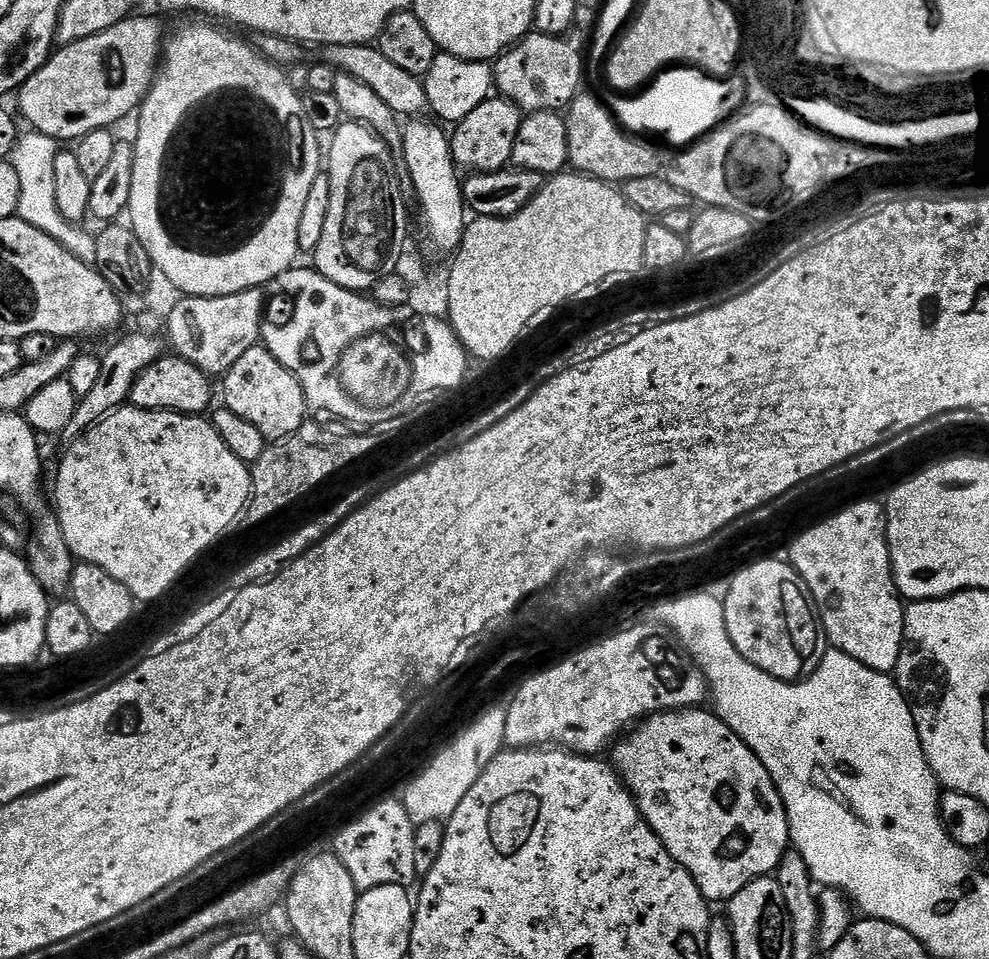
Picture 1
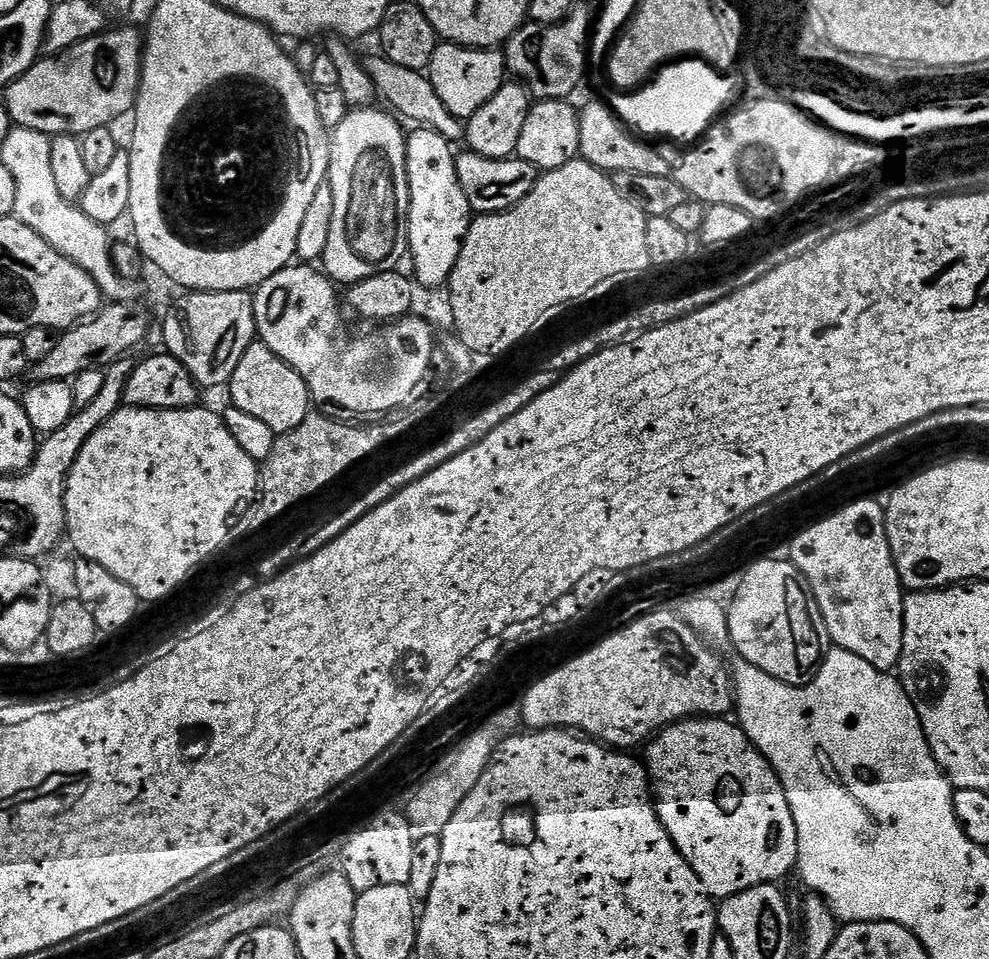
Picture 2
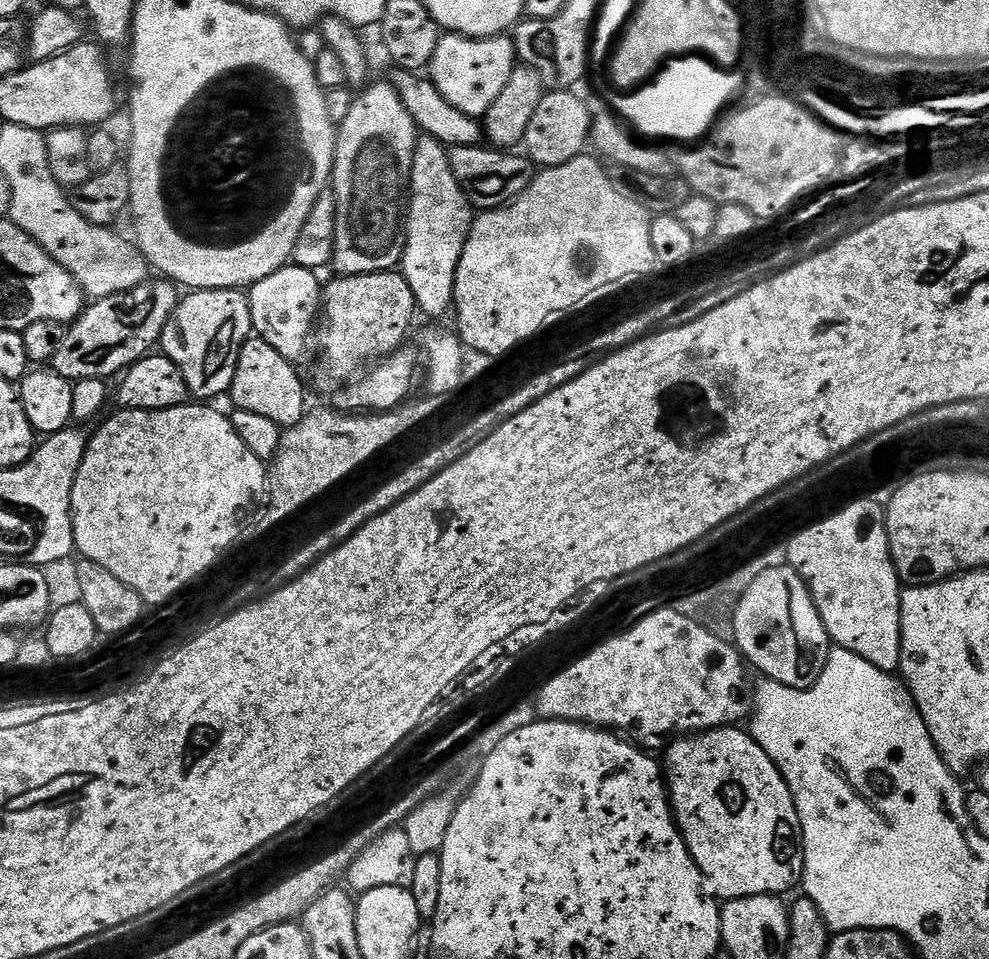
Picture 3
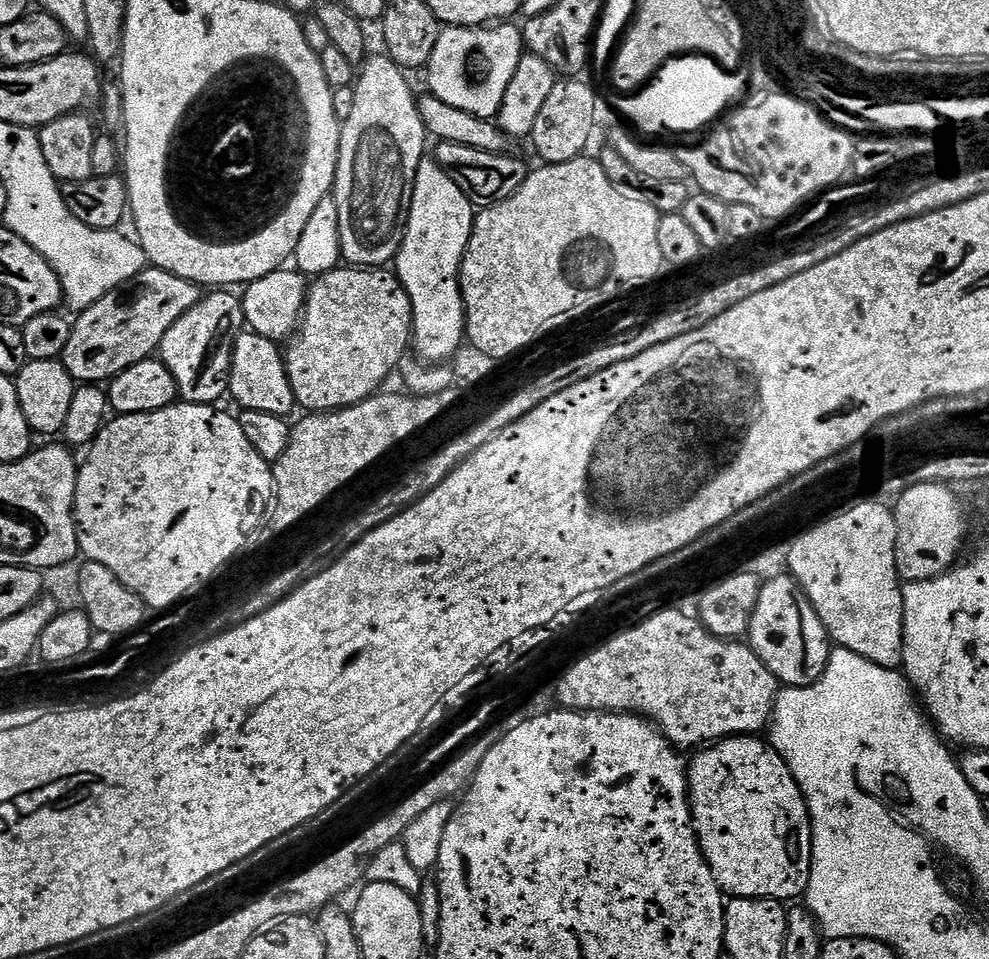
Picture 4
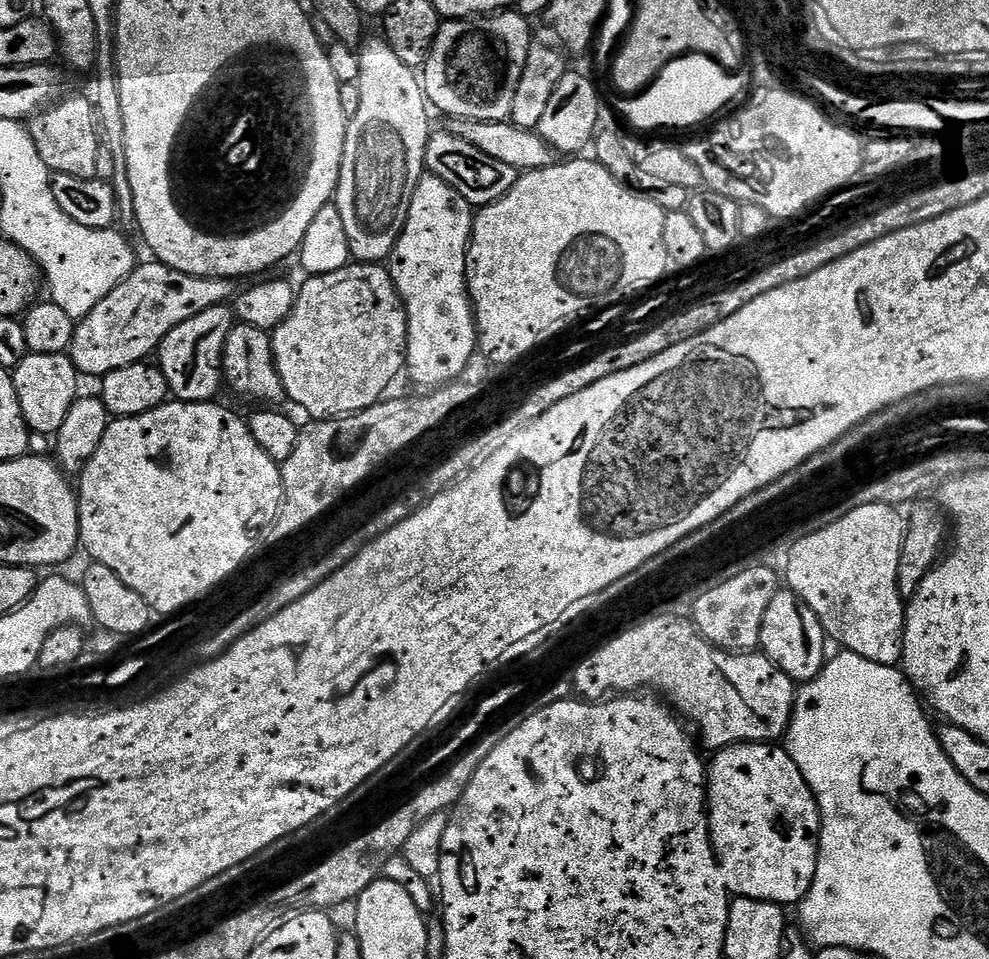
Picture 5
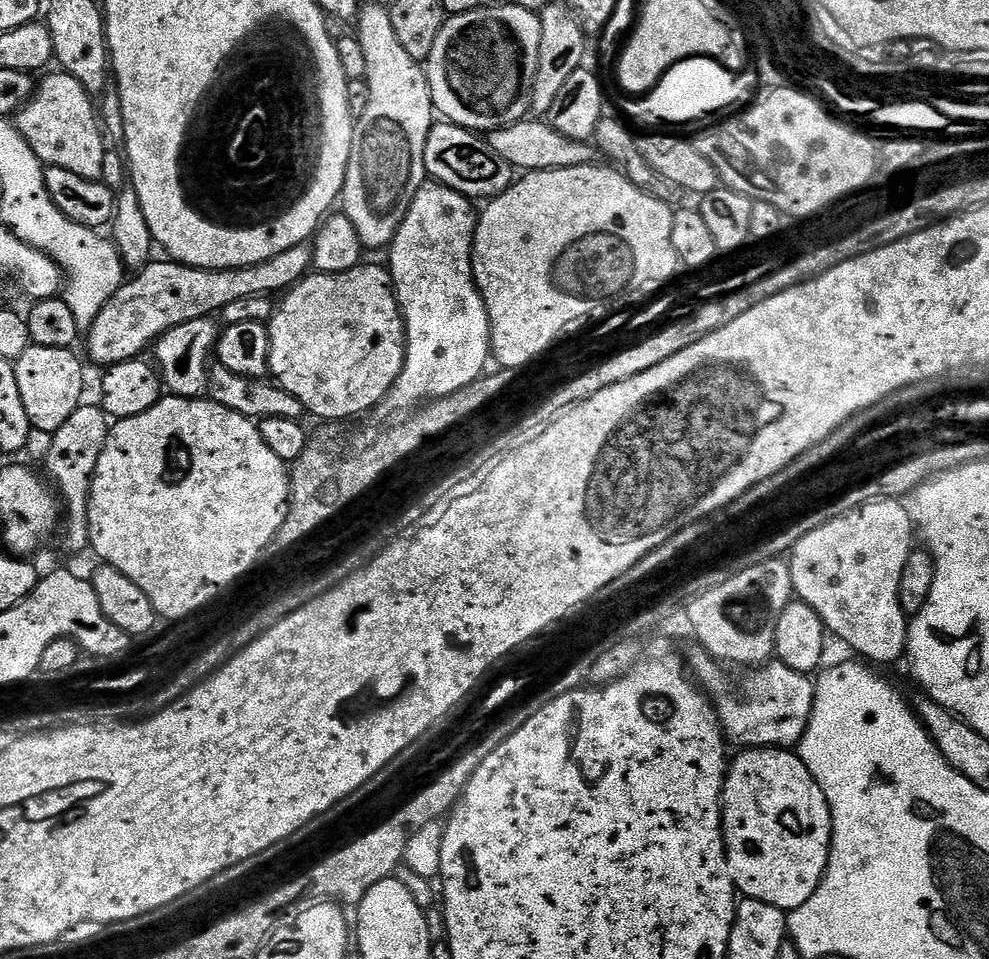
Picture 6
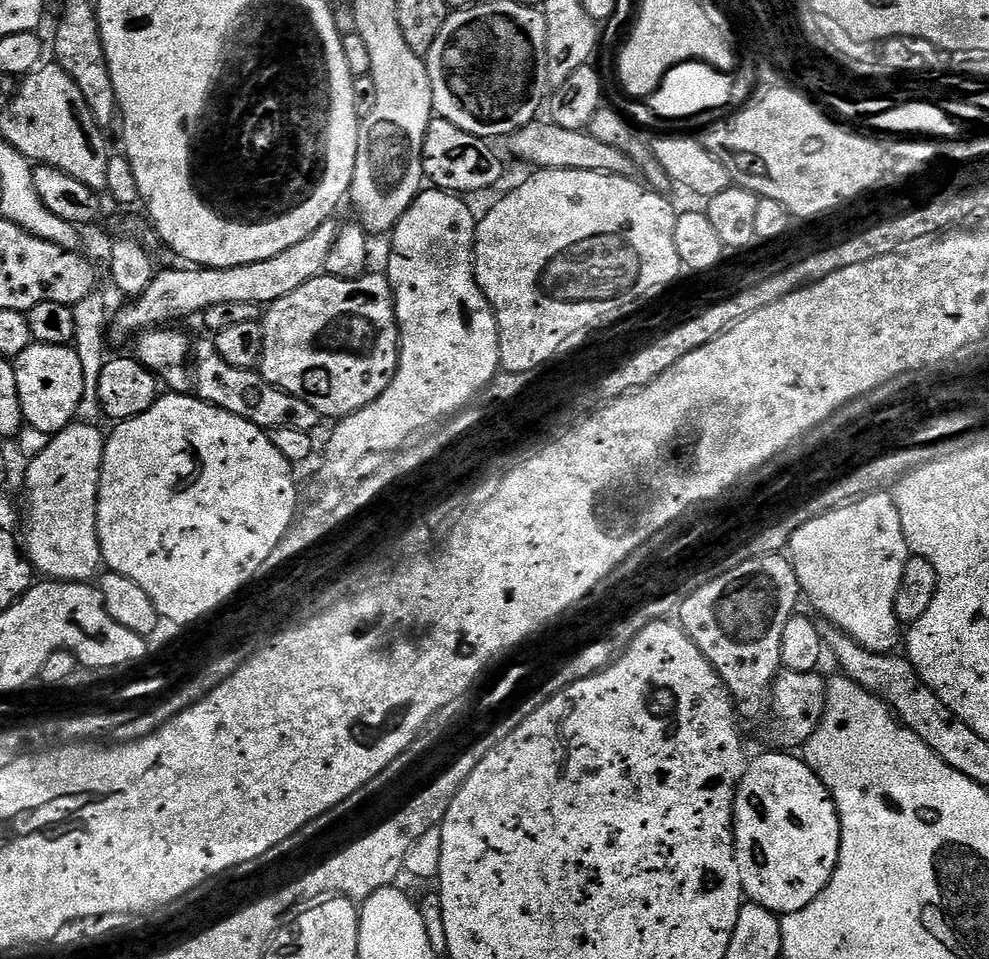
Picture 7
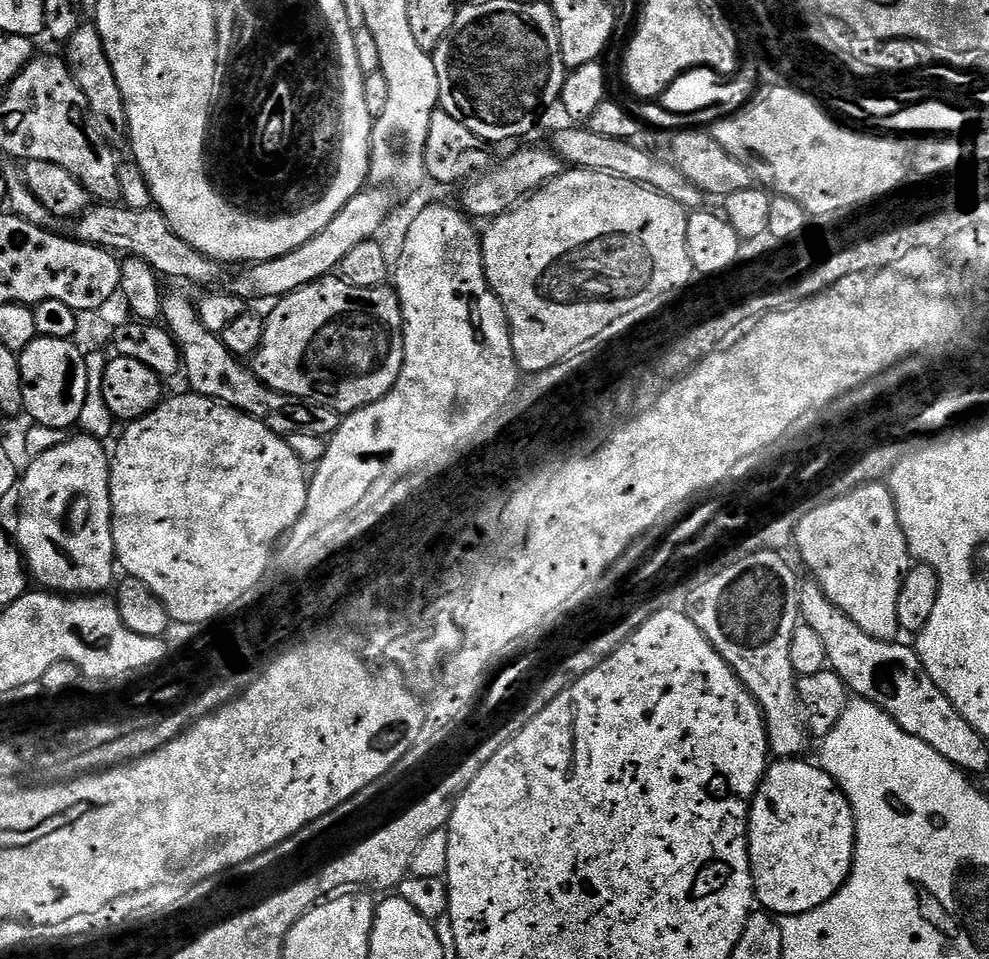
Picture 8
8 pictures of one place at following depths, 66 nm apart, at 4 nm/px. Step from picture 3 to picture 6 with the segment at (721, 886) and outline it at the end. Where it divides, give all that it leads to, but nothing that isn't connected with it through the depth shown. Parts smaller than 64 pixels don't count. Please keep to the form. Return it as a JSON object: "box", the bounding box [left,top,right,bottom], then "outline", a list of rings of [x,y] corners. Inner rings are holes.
{"box":[722,748,832,914],"outline":[[[749,748],[729,763],[724,778],[722,823],[728,872],[741,897],[766,902],[787,914],[818,890],[832,849],[832,811],[826,796],[812,780],[810,770],[795,751],[783,748]]]}

